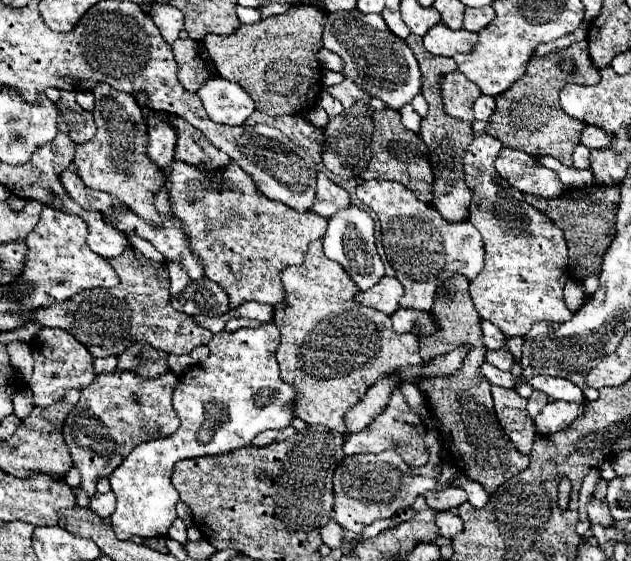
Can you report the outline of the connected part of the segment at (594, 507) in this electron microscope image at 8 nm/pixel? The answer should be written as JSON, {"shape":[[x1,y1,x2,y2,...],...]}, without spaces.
{"shape":[[595,496,589,498,587,514,589,514,589,520,591,520,591,522,597,522,597,524,603,524,603,526,611,526,611,524,615,522,615,520,611,520,607,502,605,502,605,500,597,500]]}

